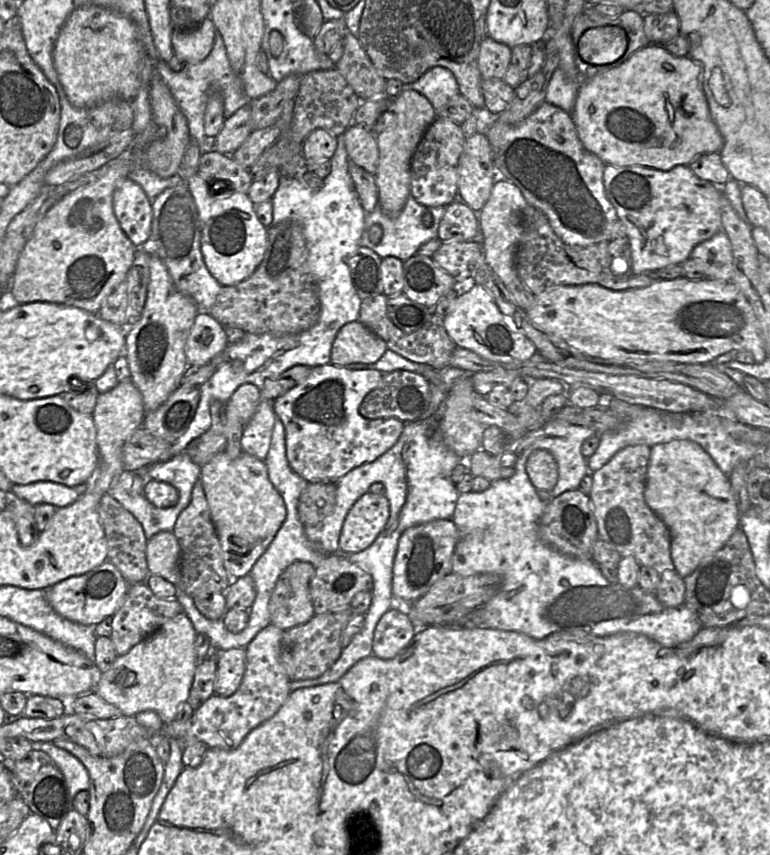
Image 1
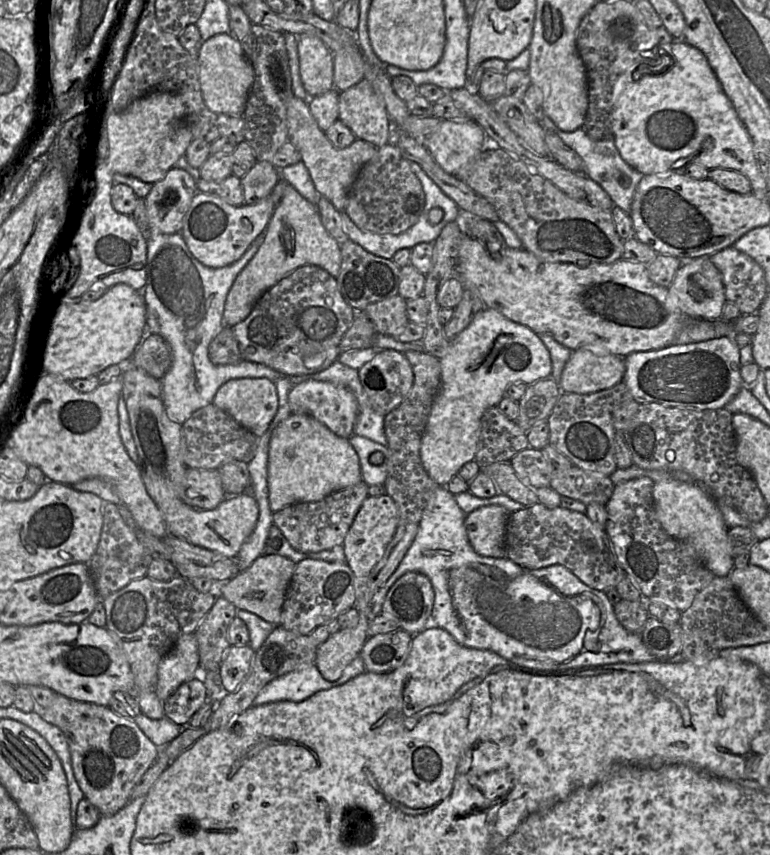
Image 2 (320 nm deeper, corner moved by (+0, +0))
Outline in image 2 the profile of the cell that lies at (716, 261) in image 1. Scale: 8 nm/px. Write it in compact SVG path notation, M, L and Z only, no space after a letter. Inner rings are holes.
M709 257L685 261L677 270L668 292L678 309L688 319L715 321L722 317L726 302L722 275Z

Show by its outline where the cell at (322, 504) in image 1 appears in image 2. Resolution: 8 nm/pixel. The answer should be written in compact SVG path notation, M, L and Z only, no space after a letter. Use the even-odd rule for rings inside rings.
M361 481L321 501L292 504L273 514L273 524L280 529L290 545L301 553L317 553L343 545L360 507L369 496L368 489L369 486Z

